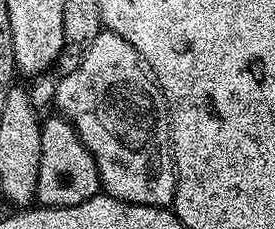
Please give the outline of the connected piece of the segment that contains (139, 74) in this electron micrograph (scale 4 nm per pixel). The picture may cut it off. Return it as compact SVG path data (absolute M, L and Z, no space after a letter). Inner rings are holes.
M100 31L97 39L78 58L79 66L71 69L55 89L55 105L60 114L70 121L81 143L89 147L99 168L102 192L119 201L134 205L167 207L175 199L175 155L171 152L171 119L167 100L155 84L144 60L121 35Z

